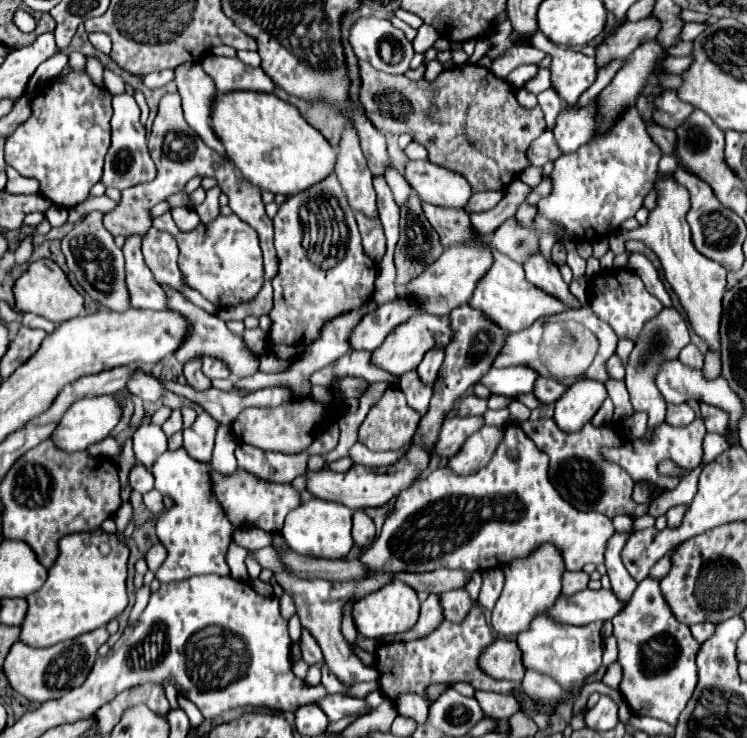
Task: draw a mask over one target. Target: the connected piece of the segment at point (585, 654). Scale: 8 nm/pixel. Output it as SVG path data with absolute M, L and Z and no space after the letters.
M540 615L534 617L526 631L518 635L518 647L524 657L526 669L552 677L560 683L562 691L578 695L582 685L590 675L594 675L602 665L602 639L600 639L602 621L574 627L574 625L560 625L550 621L548 617Z

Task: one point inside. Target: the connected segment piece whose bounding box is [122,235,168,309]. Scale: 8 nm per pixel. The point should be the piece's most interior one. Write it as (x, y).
(146, 294)

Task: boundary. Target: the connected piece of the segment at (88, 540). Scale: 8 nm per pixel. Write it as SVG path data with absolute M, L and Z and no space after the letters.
M90 531L90 533L72 533L64 535L60 539L60 553L54 561L54 565L48 569L48 579L38 589L36 593L28 595L28 611L22 623L20 631L20 641L30 645L30 647L48 647L56 645L66 639L74 639L82 633L94 631L98 627L104 627L110 619L118 617L126 605L126 563L128 563L128 549L120 541L118 535L110 535L100 531Z

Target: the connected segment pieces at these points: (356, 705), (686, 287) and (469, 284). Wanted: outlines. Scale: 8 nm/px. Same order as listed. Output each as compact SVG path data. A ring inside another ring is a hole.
M326 695L324 699L318 701L318 705L320 709L324 709L330 721L338 721L344 717L354 717L354 715L362 717L362 715L372 713L372 707L368 707L366 701L346 697L346 695Z
M658 171L654 181L654 191L656 191L656 207L650 211L646 225L638 227L636 231L614 231L608 236L610 249L618 255L626 250L625 242L628 240L646 243L658 255L664 269L664 277L672 285L676 295L680 297L688 313L688 321L692 329L708 343L710 349L718 349L720 347L718 325L720 325L720 313L722 313L722 295L726 291L726 271L724 267L720 267L720 263L704 259L704 255L696 251L690 239L690 227L686 221L686 213L690 207L688 189L684 189L674 179L674 175L670 173L664 175Z
M448 247L432 265L428 265L416 279L406 285L406 297L414 299L422 313L444 317L452 309L468 303L476 281L492 265L490 247Z

